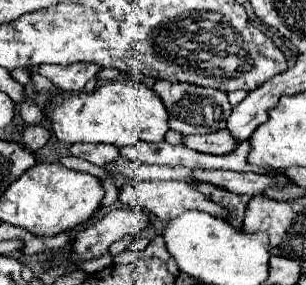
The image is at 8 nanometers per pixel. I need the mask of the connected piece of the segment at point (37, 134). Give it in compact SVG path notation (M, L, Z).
M40 125L28 126L22 135L22 145L24 142L26 149L29 148L30 151L36 152L47 143L51 135L51 131L46 130Z

